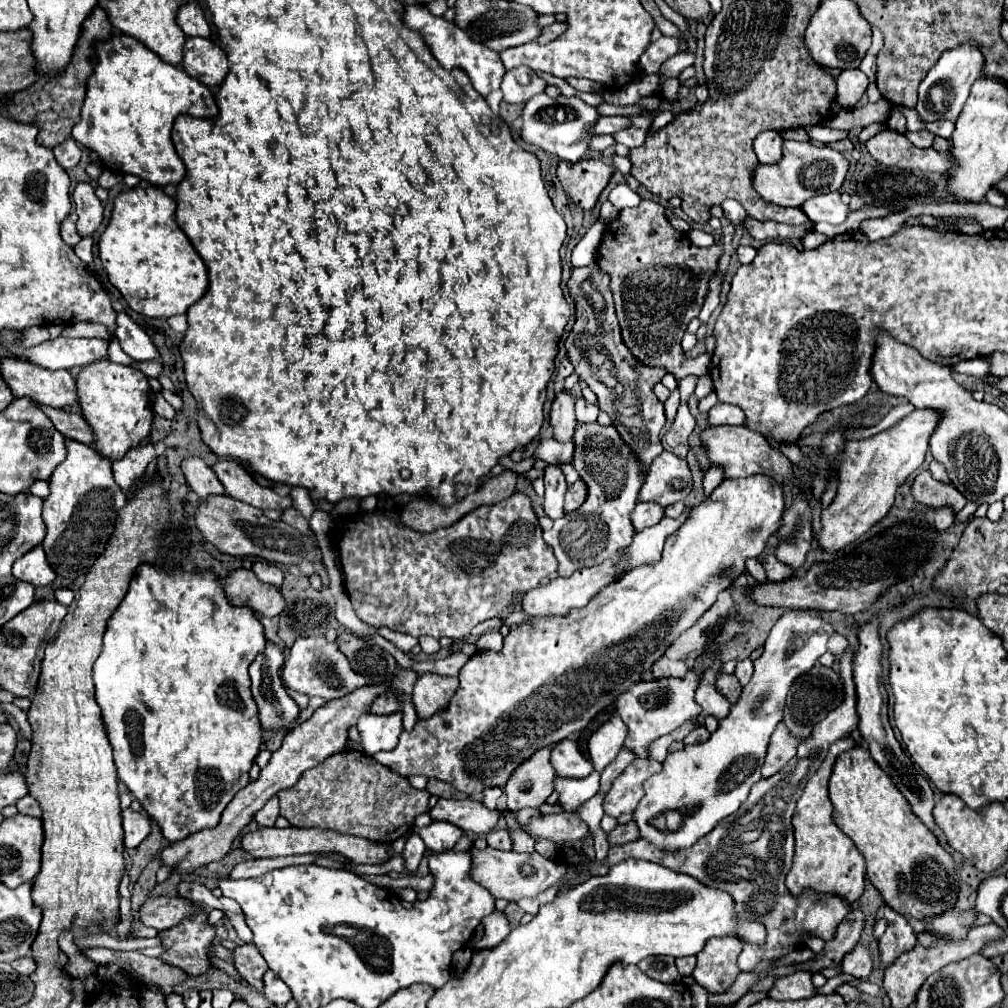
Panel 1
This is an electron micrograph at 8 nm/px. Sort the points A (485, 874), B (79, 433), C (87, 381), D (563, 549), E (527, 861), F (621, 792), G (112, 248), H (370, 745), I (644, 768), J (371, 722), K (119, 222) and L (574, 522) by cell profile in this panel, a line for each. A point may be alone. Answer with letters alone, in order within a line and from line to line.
A E
B
C
D L
F I
G K
H J

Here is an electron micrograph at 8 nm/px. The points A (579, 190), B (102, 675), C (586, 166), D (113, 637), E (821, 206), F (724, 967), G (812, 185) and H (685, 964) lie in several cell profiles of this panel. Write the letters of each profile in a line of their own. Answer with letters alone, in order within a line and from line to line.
A C
B D
E
F
G
H

